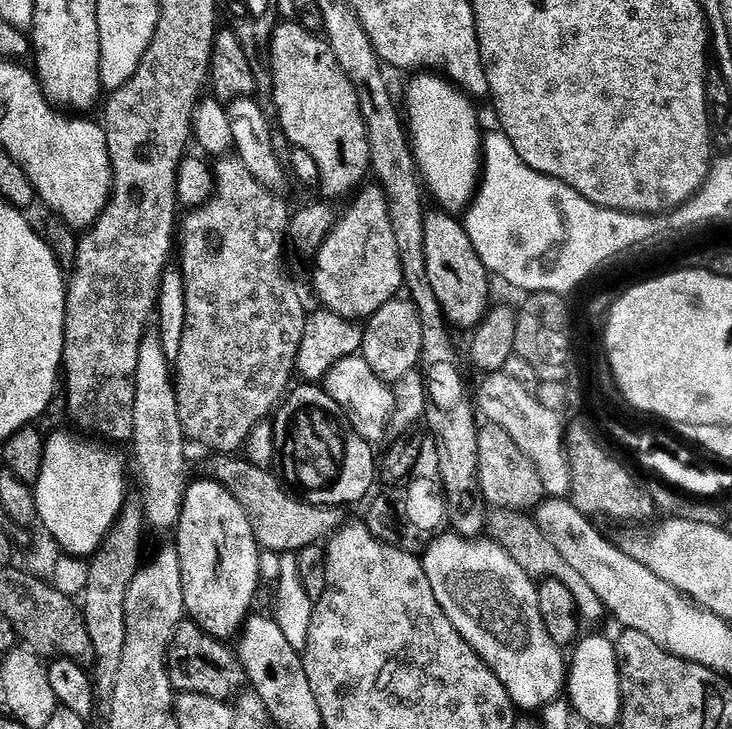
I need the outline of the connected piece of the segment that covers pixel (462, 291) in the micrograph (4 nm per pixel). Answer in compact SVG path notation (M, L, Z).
M443 210L435 211L429 211L424 217L426 274L430 274L430 286L434 286L434 294L447 323L472 330L484 319L490 307L490 273L482 258L478 258L478 250L474 250L474 242L470 242L463 223L455 215Z

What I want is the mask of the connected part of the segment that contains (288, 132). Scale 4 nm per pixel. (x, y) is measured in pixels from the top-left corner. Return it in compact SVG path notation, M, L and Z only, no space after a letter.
M280 22L272 29L270 43L272 97L276 103L278 128L280 124L281 130L284 131L285 138L290 142L289 145L291 145L292 148L301 148L302 150L306 150L306 154L310 154L310 158L314 158L314 162L318 162L318 174L320 175L319 187L321 189L325 188L328 192L344 192L352 187L355 189L358 185L361 185L365 181L365 179L363 180L364 175L369 175L370 165L372 163L370 142L368 141L368 131L366 130L364 115L360 109L360 103L358 102L358 94L354 90L354 86L350 82L350 78L346 78L346 74L342 70L342 66L338 62L338 58L334 58L332 47L328 45L327 39L321 38L319 35L317 36L318 37L316 37L312 32L307 32L307 30L300 24L284 24L284 22Z

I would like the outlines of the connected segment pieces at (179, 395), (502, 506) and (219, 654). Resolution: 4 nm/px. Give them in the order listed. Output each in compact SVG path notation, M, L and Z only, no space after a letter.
M237 158L217 159L214 164L214 187L212 195L199 208L193 208L187 213L188 217L181 219L178 224L178 252L180 248L180 265L178 271L184 277L184 294L186 296L186 322L182 334L182 346L178 350L178 358L174 362L174 389L178 418L182 422L182 430L189 441L197 440L205 444L216 454L236 454L248 442L250 430L258 426L258 422L269 419L274 409L281 403L282 397L289 391L288 378L294 374L296 355L302 342L303 330L306 327L307 315L304 310L304 300L284 265L284 243L289 243L290 209L280 196L275 196L264 185L261 177L252 173L250 169Z
M485 423L479 429L478 436L478 468L477 482L479 495L489 509L502 512L531 513L540 507L546 493L542 486L542 478L538 478L538 470L522 450L518 450L518 442L502 430L502 426Z
M185 622L178 626L176 636L169 649L168 669L172 675L172 687L179 693L197 692L225 702L239 694L248 684L248 676L239 656L231 647L227 648L223 639L205 632L195 622Z

